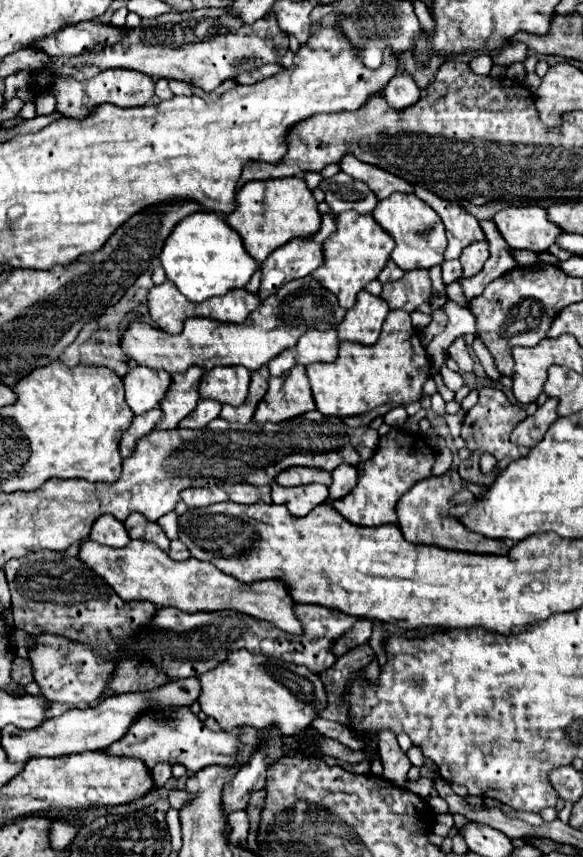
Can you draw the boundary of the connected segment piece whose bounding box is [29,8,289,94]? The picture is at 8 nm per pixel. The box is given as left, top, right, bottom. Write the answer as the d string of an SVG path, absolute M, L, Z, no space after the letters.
M203 8L191 12L169 12L153 20L143 20L141 26L131 28L123 42L115 46L93 48L77 58L51 58L49 70L33 72L29 90L41 94L49 90L55 78L73 76L87 80L109 68L137 70L153 78L187 80L213 92L221 82L237 76L237 72L251 72L259 64L277 64L289 50L289 38L281 32L273 14L253 24L239 24L237 16L229 16L229 8Z

